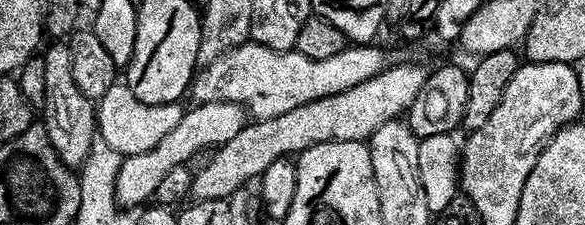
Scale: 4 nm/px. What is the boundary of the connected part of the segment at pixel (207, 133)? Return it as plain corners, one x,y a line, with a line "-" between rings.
202,104
194,107
195,110
186,111
179,126
163,138
155,150
147,154
126,157
116,180
116,194
118,203
125,208
136,208
148,199
156,197
157,190
167,174
184,164
190,163
195,154
202,150
213,148
231,142
247,123
246,109
239,104

